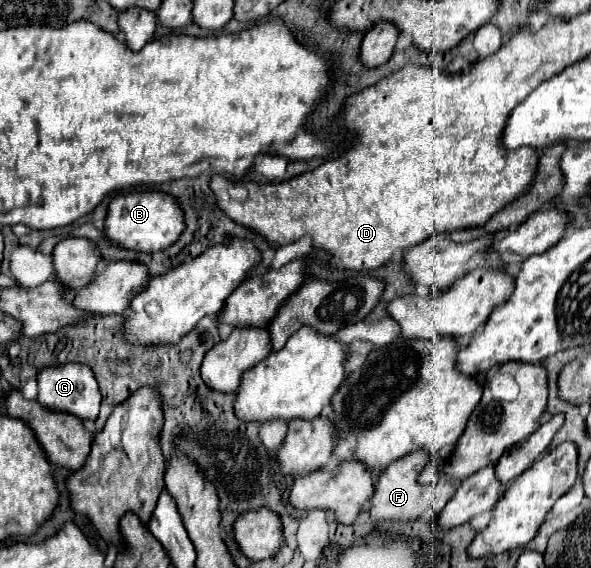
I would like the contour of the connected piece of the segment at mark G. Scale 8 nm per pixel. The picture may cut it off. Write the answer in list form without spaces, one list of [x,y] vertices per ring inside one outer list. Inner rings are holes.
[[[69,362],[69,364],[55,364],[55,366],[45,366],[37,374],[37,384],[39,384],[39,396],[37,400],[51,408],[51,410],[63,410],[69,414],[75,414],[77,418],[89,418],[95,420],[99,414],[99,404],[101,404],[101,390],[95,380],[95,374],[91,372],[89,366]]]

